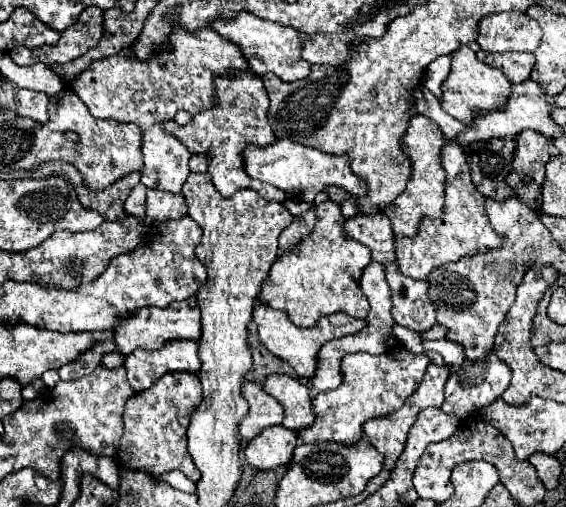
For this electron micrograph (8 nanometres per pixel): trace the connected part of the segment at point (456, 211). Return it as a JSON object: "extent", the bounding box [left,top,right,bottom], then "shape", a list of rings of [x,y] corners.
{"extent":[394,142,502,280],"shape":[[[448,142],[442,148],[442,162],[446,168],[446,212],[438,220],[422,220],[422,228],[414,238],[396,238],[394,252],[398,272],[410,276],[414,280],[426,280],[430,270],[446,264],[456,262],[464,256],[474,256],[480,252],[500,250],[502,238],[490,226],[488,214],[484,210],[484,196],[474,188],[470,178],[470,166],[460,144]]]}

